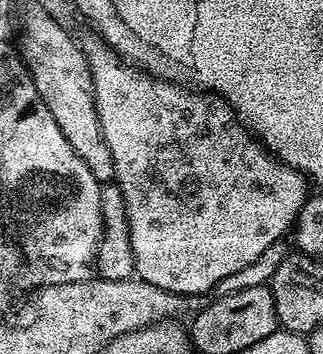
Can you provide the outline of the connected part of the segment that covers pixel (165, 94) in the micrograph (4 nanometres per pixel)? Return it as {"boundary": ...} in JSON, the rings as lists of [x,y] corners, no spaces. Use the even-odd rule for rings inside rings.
{"boundary":[[[85,43],[83,50],[85,60],[91,69],[91,81],[95,93],[95,109],[99,117],[99,125],[103,133],[103,141],[111,151],[111,161],[115,161],[113,178],[115,185],[121,190],[125,202],[125,216],[129,222],[129,236],[133,250],[133,265],[136,278],[151,285],[158,286],[171,293],[205,297],[212,292],[225,277],[246,269],[269,245],[286,238],[291,228],[296,224],[297,215],[303,209],[307,198],[307,180],[286,163],[281,163],[270,151],[266,151],[256,138],[247,130],[244,123],[233,113],[233,108],[224,99],[212,94],[196,95],[193,91],[180,91],[179,86],[163,79],[154,79],[144,71],[130,65],[122,59],[108,43]]]}

